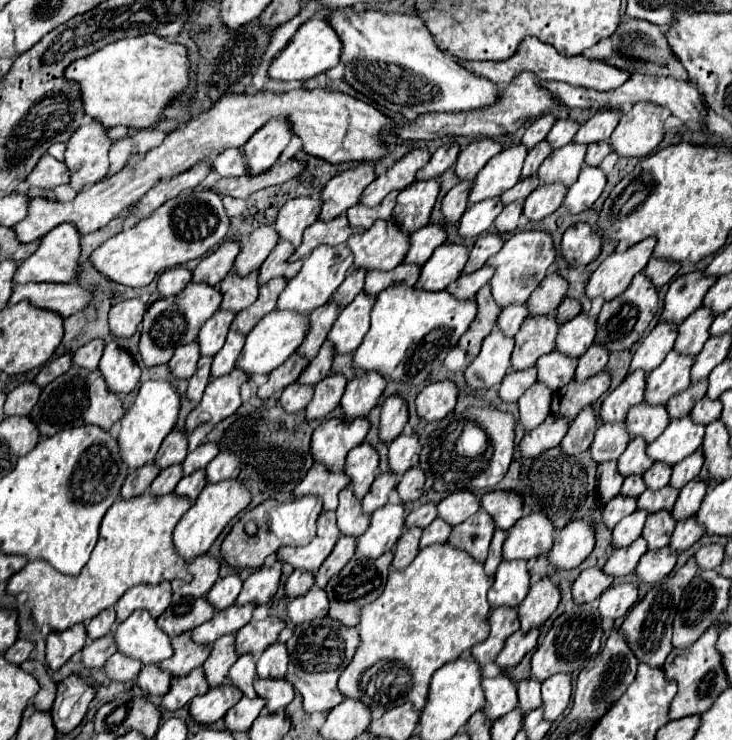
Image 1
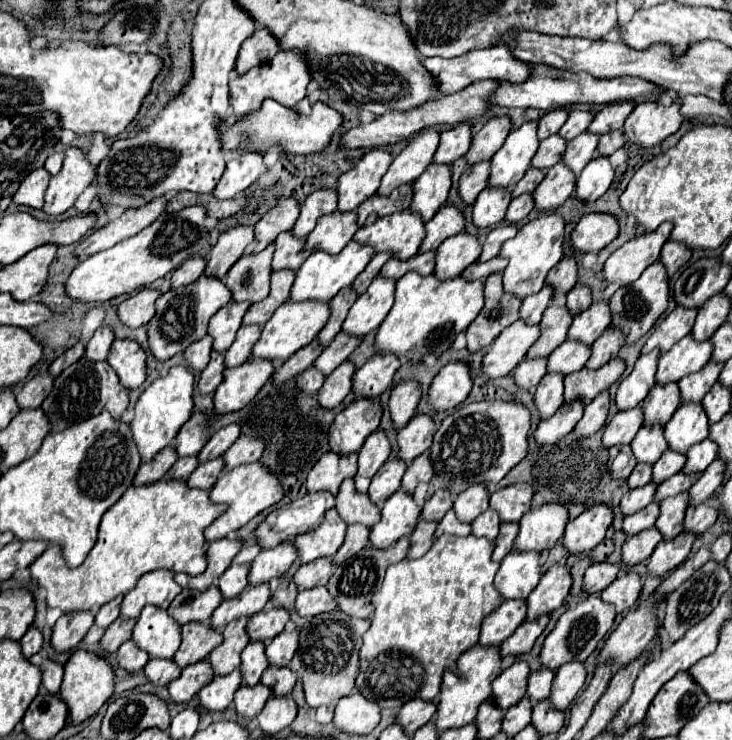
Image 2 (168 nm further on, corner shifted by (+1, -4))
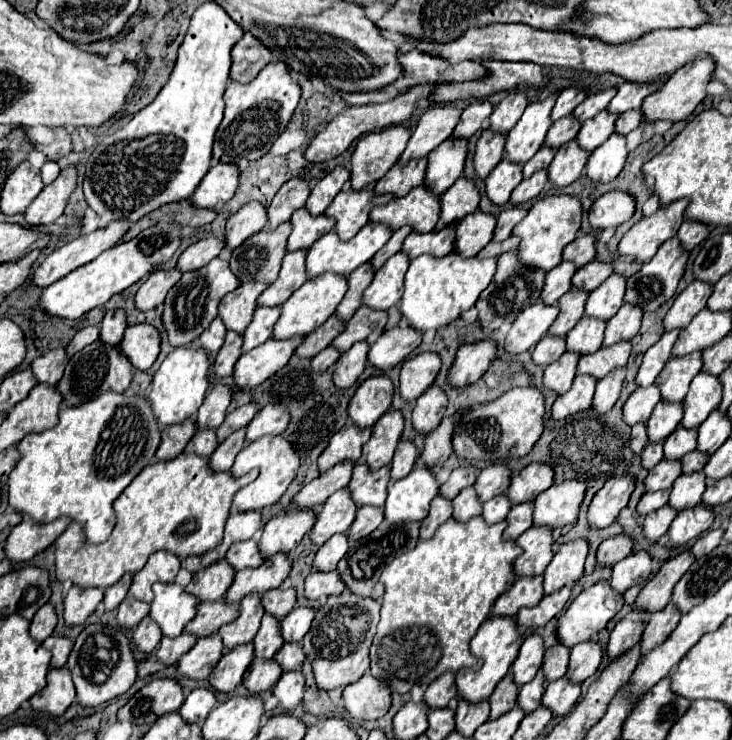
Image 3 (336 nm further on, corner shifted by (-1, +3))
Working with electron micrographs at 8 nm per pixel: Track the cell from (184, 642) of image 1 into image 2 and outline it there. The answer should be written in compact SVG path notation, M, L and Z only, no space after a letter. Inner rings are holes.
M208 621L202 623L186 623L182 625L182 645L174 655L174 661L178 663L178 667L202 661L210 655L210 651L214 647L220 645L222 641L222 633L212 629L208 625Z

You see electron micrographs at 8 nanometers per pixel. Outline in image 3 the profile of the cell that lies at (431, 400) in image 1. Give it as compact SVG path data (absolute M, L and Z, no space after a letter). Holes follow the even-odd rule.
M482 340L476 344L460 346L454 364L448 370L448 382L454 388L464 388L474 384L490 366L496 354L496 344L492 340Z

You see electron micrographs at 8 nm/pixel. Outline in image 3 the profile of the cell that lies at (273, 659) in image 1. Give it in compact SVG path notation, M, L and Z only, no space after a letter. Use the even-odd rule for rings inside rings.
M294 608L280 622L280 630L282 630L284 642L300 642L304 638L304 634L310 630L312 618L314 618L314 610L312 608Z

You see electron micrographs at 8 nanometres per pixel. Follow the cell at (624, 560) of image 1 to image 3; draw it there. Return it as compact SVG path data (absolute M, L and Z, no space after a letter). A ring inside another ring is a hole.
M668 504L662 506L662 508L658 508L656 512L648 514L644 518L644 524L642 524L644 538L648 542L658 542L658 538L662 538L668 532L674 516L676 516L676 510L672 510Z

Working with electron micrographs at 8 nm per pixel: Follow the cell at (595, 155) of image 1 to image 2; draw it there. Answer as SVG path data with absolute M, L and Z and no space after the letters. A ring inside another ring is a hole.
M612 131L612 133L606 133L600 137L600 143L598 143L598 155L612 155L616 149L624 147L624 133L620 131Z

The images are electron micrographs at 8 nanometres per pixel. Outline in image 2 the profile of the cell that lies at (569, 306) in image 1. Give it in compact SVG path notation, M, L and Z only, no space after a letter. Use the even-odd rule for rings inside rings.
M576 285L572 291L568 291L568 309L572 309L572 315L582 313L584 309L588 309L592 303L592 291L588 285Z

